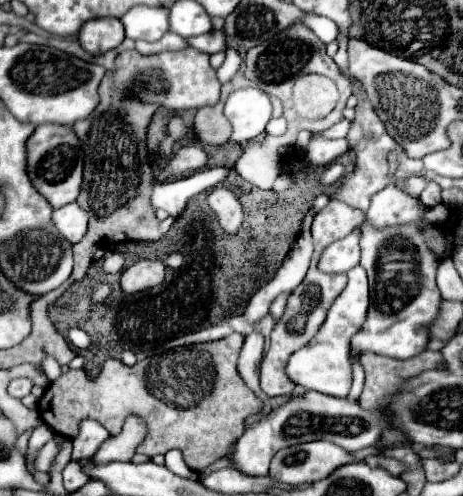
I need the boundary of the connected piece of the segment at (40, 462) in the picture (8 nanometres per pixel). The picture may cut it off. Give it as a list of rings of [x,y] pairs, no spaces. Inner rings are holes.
[[[49,440],[49,442],[35,454],[35,458],[33,458],[35,470],[39,470],[39,472],[49,472],[49,464],[51,464],[51,460],[53,460],[55,454],[57,454],[57,444],[55,444],[55,440]]]

